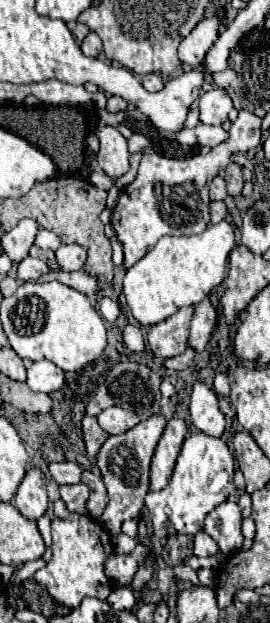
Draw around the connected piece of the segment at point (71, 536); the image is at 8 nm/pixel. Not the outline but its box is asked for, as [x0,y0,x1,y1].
[34,513,114,607]

